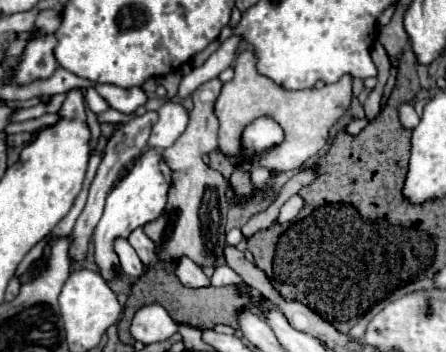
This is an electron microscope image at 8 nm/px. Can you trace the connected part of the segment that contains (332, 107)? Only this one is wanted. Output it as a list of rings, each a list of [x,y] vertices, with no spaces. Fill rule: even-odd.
[[[242,51],[236,57],[234,65],[234,79],[222,85],[222,91],[214,103],[214,113],[220,121],[218,131],[218,147],[220,151],[240,169],[254,169],[254,167],[266,167],[272,175],[280,175],[284,171],[292,171],[304,165],[306,159],[316,155],[328,139],[330,127],[348,111],[352,101],[352,77],[344,75],[338,83],[324,85],[320,89],[302,89],[302,91],[288,91],[280,89],[280,85],[268,81],[268,77],[260,77],[256,73],[256,57],[252,51]],[[258,117],[270,117],[284,129],[284,141],[280,145],[270,147],[268,151],[256,155],[252,161],[242,159],[240,151],[240,137],[248,123],[252,123]]]

